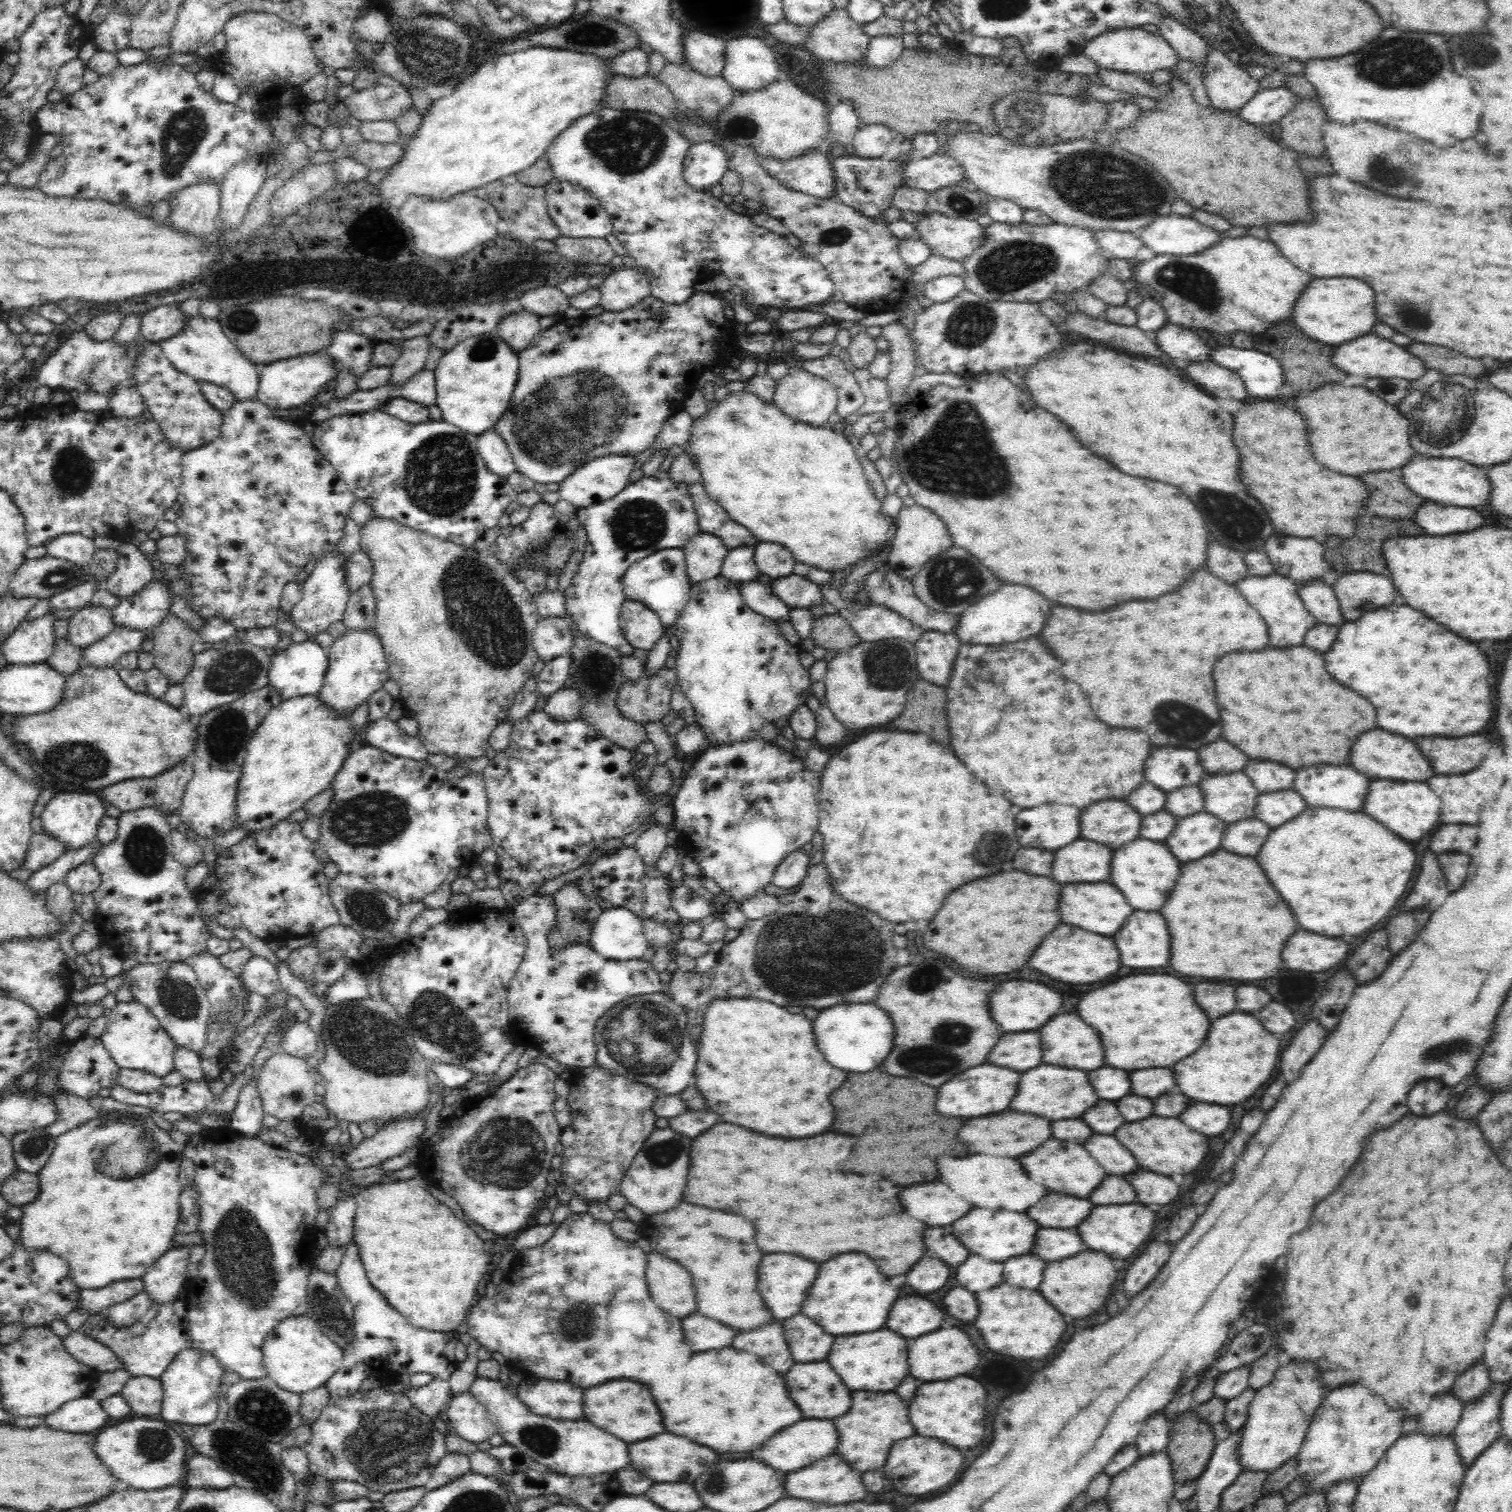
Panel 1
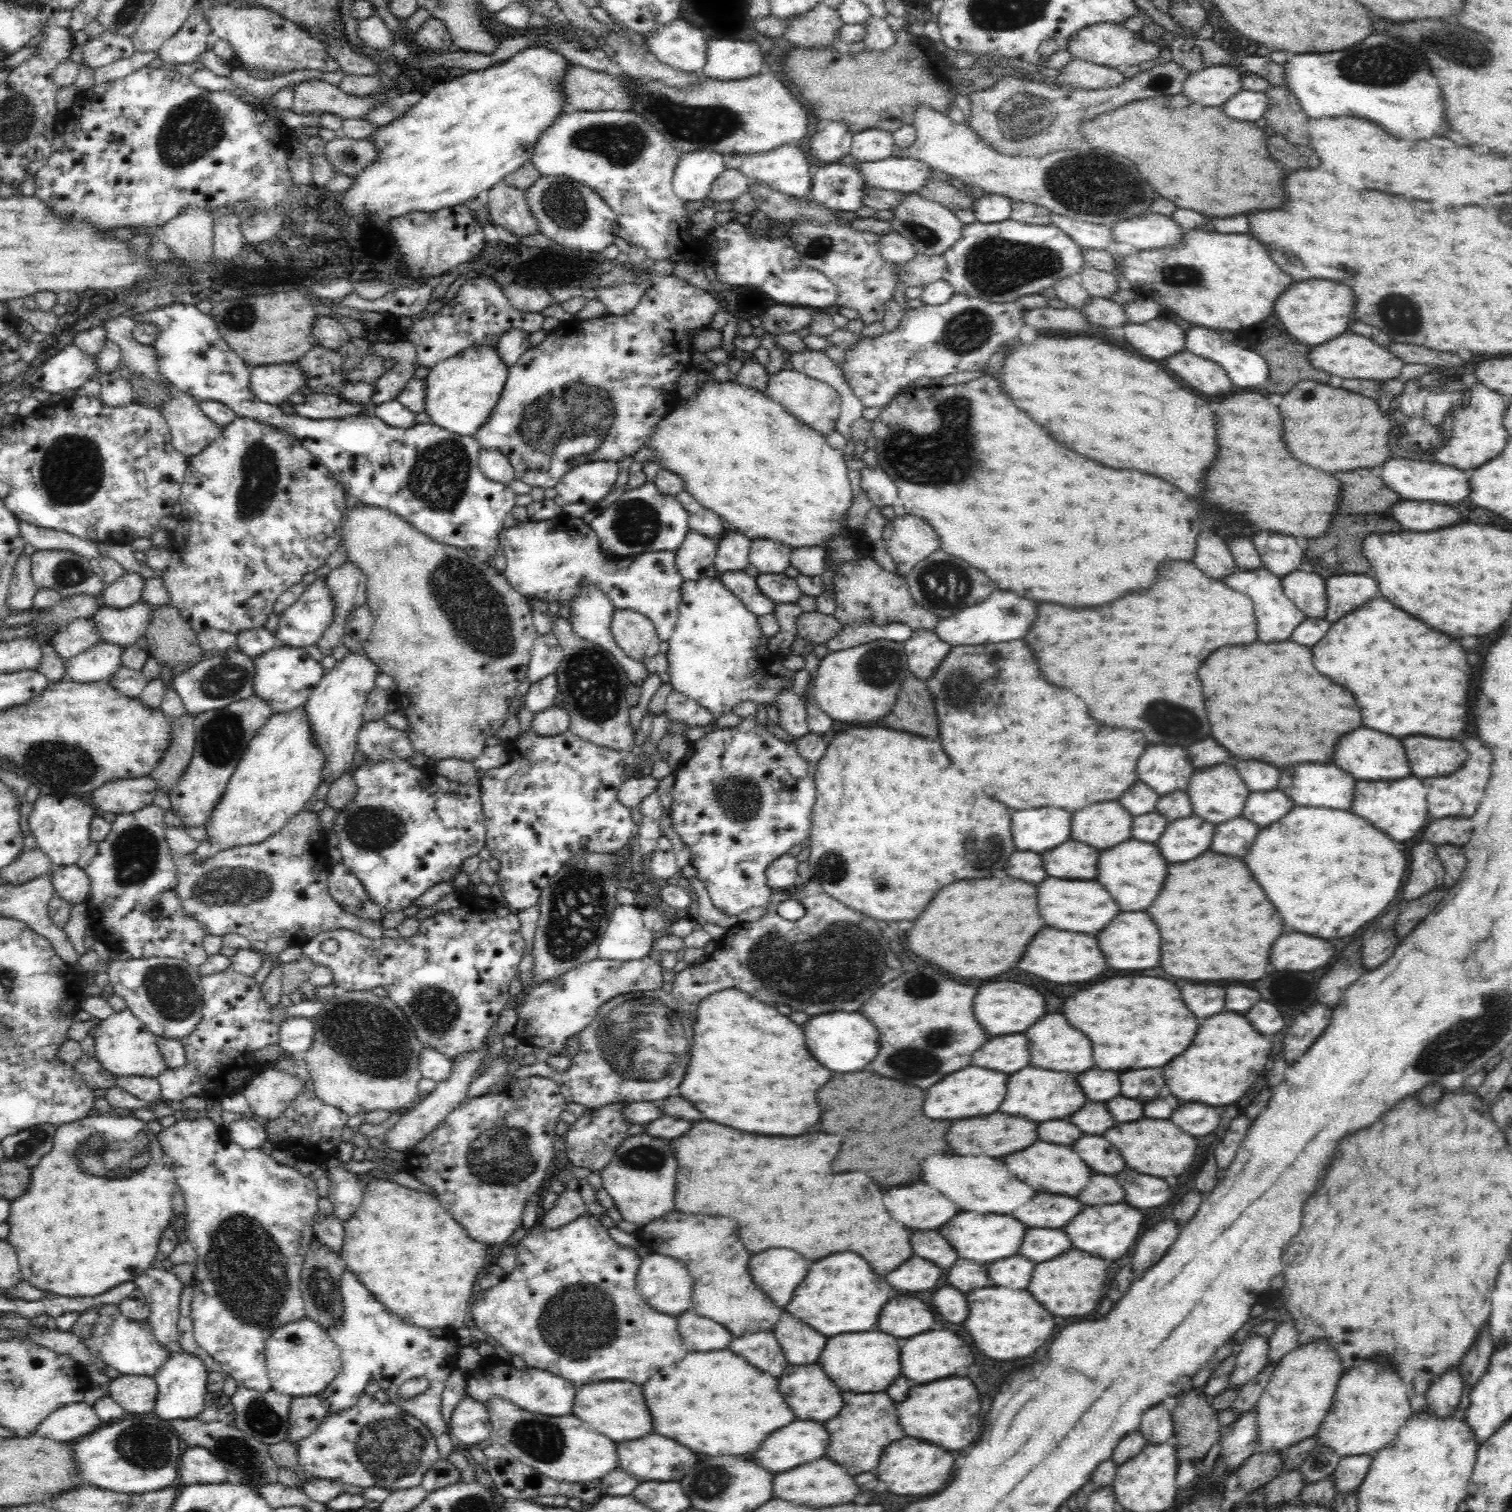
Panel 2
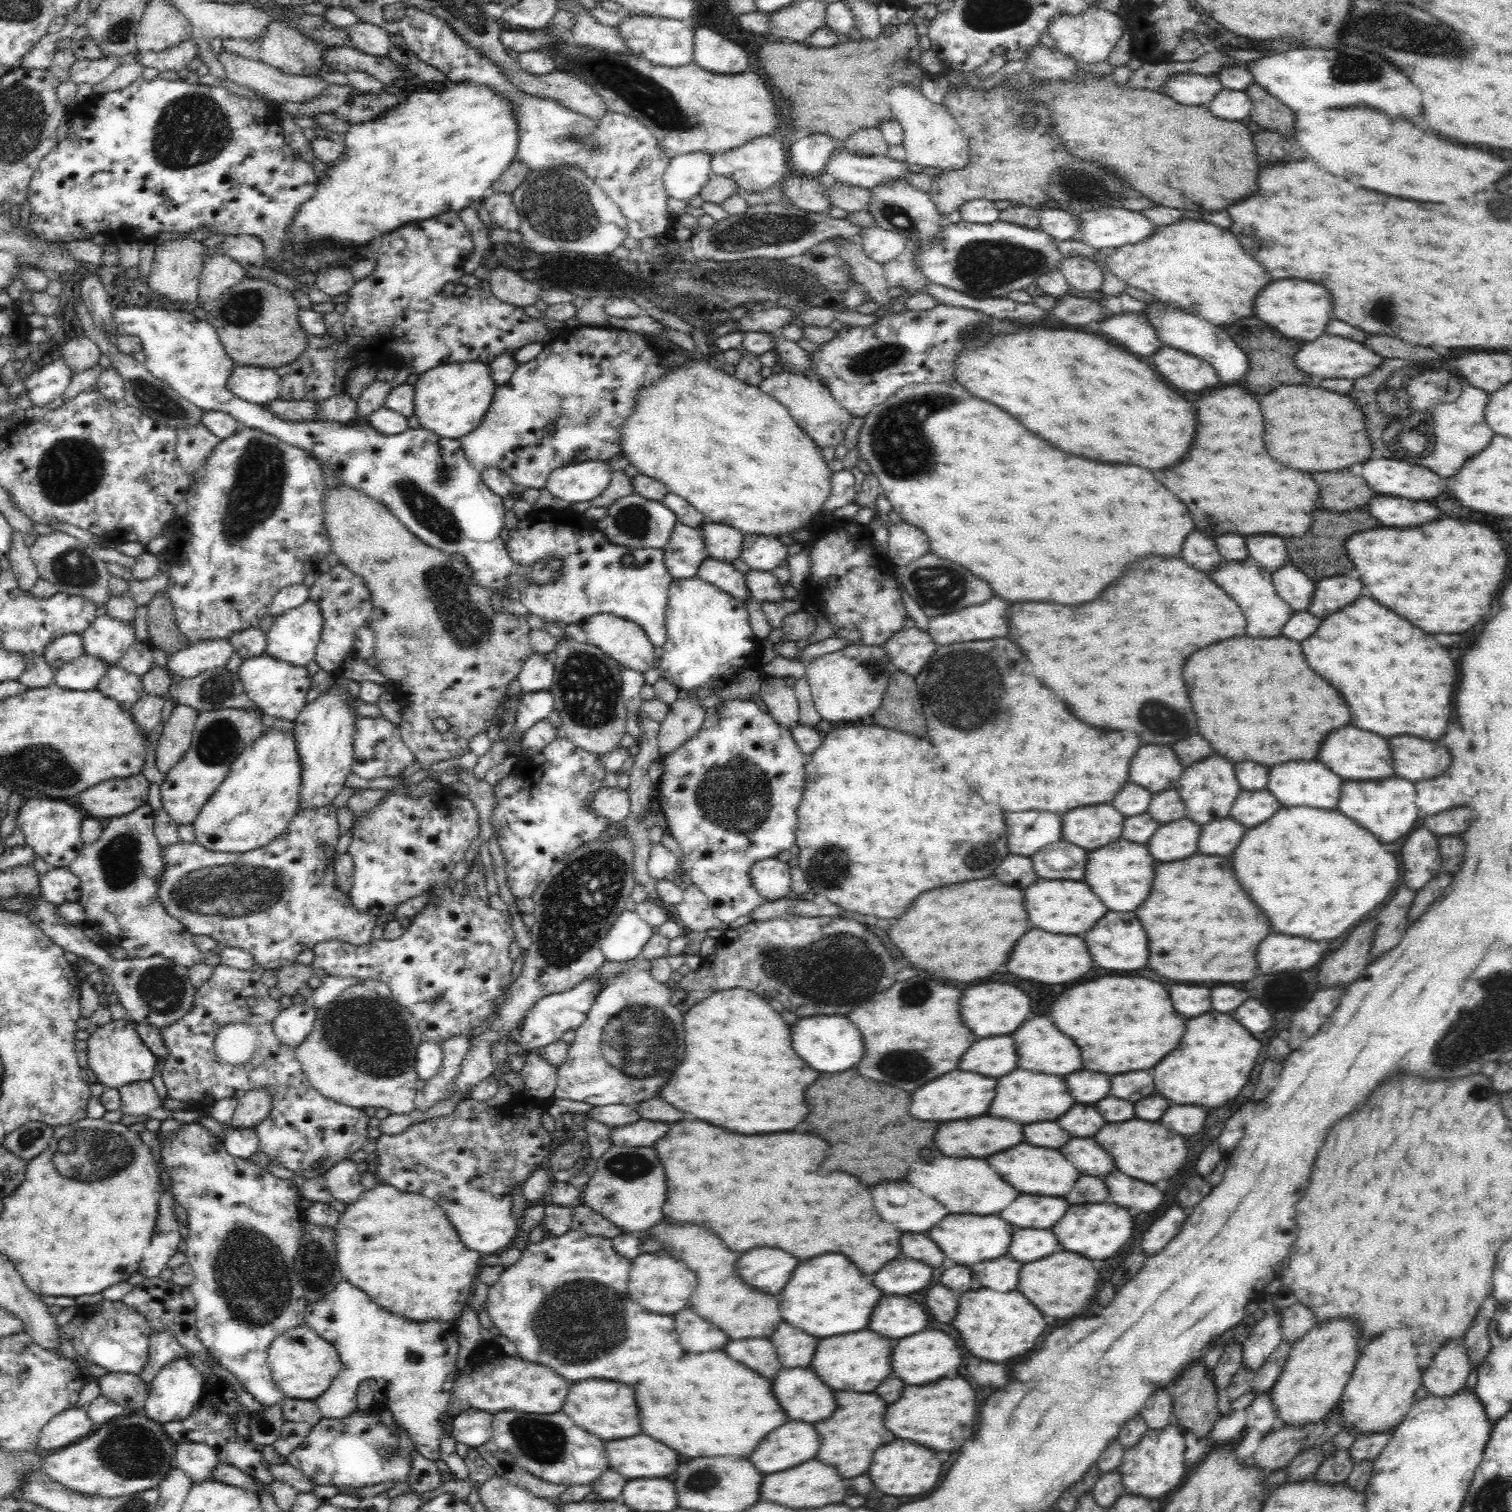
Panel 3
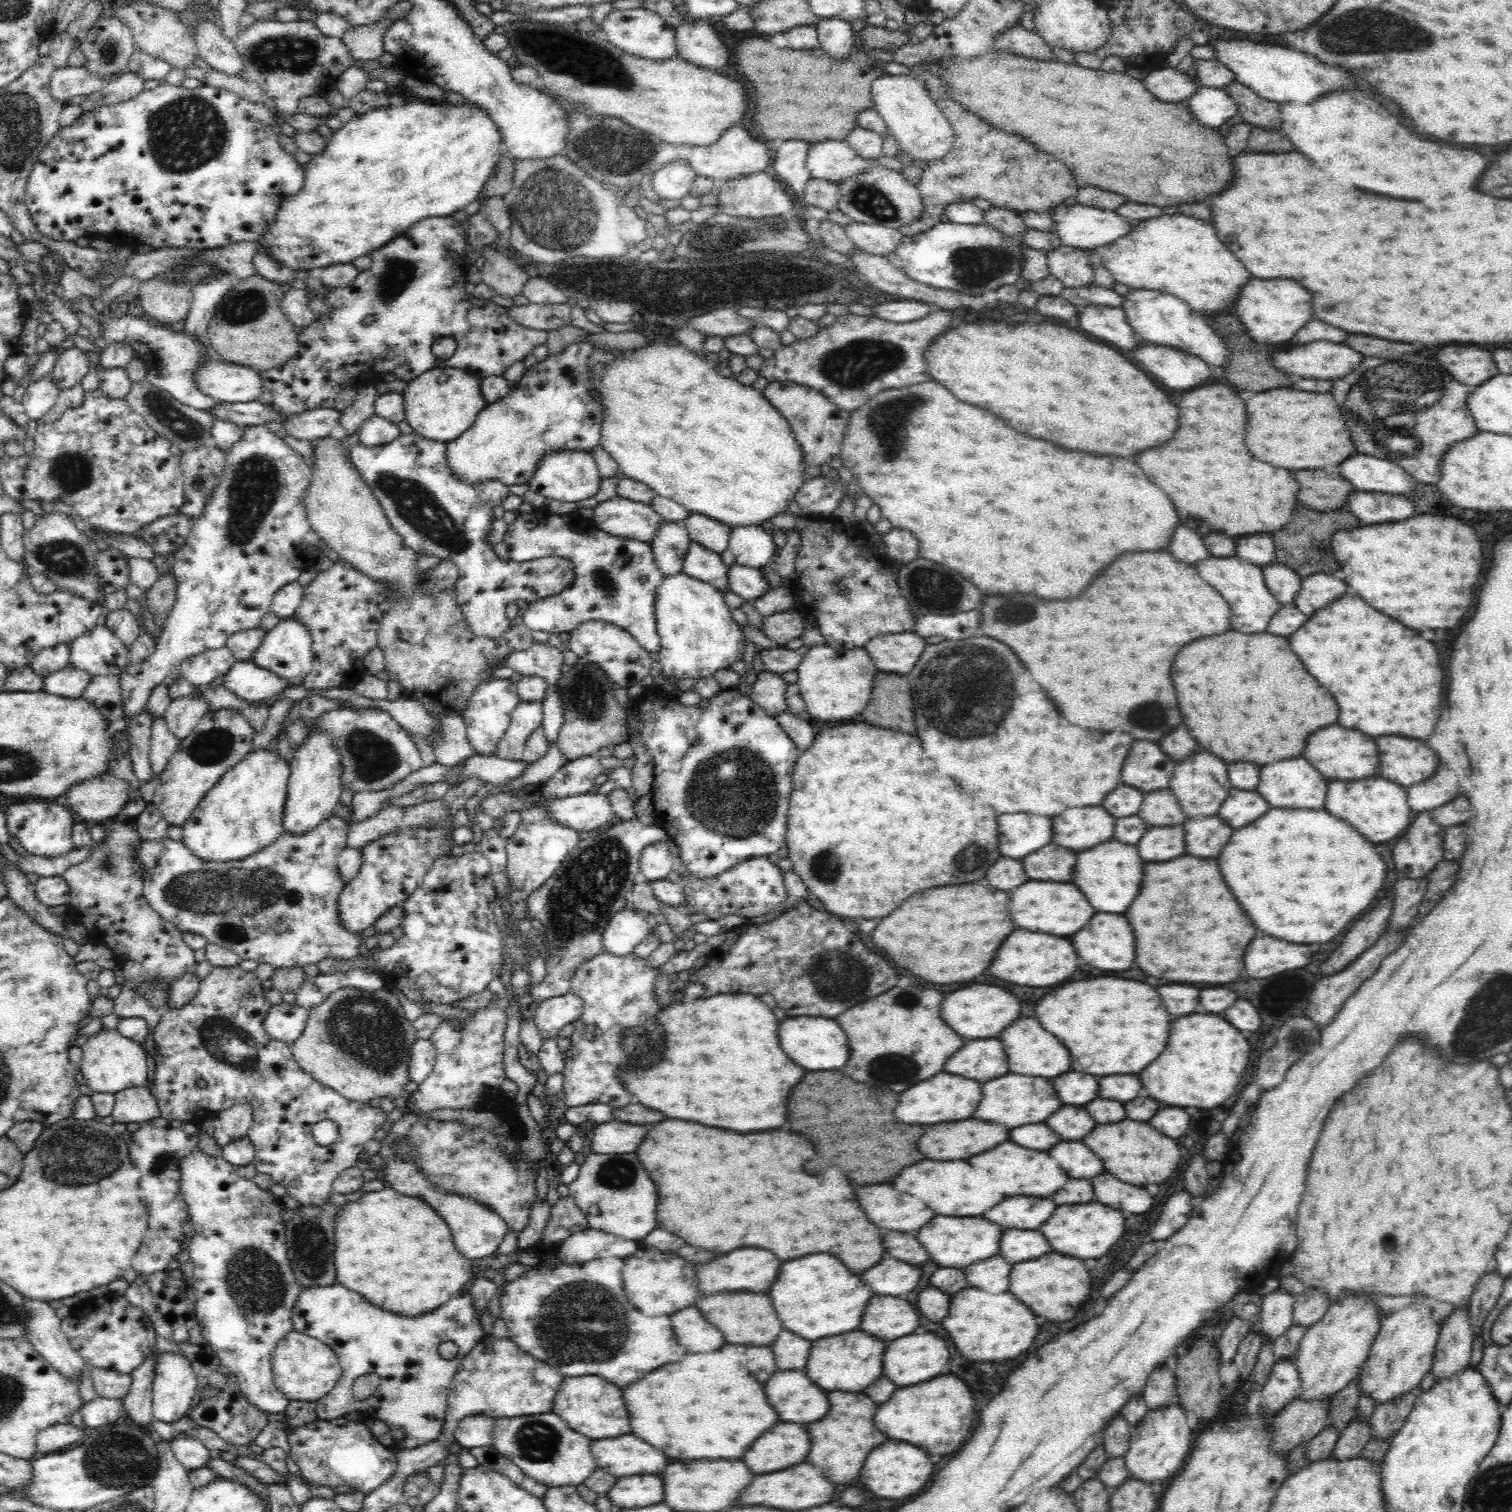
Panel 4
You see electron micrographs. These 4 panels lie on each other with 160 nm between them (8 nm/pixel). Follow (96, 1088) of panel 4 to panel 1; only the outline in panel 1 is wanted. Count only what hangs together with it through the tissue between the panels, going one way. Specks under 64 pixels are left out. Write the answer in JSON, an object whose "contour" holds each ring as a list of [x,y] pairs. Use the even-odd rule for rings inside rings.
{"contour":[[[117,1002],[117,1006],[107,1017],[107,1024],[100,1041],[112,1061],[121,1069],[144,1071],[162,1078],[174,1070],[174,1048],[172,1037],[160,1027],[158,1020],[140,1003]]]}

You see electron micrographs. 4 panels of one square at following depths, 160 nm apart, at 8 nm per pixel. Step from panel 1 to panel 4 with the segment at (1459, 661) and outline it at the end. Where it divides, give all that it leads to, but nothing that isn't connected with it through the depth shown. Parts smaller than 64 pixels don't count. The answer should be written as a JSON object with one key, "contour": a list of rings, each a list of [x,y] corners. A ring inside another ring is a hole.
{"contour":[[[1344,594],[1330,606],[1316,610],[1296,634],[1288,636],[1294,654],[1304,662],[1306,670],[1336,698],[1340,714],[1338,724],[1360,730],[1368,736],[1406,736],[1428,738],[1440,718],[1444,670],[1438,666],[1438,652],[1430,640],[1408,630],[1400,622],[1380,614],[1364,604],[1358,596]]]}

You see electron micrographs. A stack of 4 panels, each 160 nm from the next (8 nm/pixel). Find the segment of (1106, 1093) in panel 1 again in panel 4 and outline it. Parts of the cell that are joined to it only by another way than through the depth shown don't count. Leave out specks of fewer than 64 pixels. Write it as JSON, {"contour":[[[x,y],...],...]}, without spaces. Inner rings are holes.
{"contour":[[[1066,1072],[1058,1078],[1054,1078],[1052,1086],[1054,1086],[1058,1098],[1068,1106],[1070,1104],[1084,1106],[1090,1100],[1094,1100],[1096,1092],[1098,1092],[1098,1080],[1090,1074],[1080,1074],[1080,1072]]]}

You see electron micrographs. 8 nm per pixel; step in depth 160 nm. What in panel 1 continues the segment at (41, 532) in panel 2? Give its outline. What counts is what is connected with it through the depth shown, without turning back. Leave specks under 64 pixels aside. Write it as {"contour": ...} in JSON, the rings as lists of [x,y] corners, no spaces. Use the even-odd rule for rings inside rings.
{"contour":[[[62,534],[46,542],[46,554],[86,568],[96,550],[94,540],[82,534]]]}

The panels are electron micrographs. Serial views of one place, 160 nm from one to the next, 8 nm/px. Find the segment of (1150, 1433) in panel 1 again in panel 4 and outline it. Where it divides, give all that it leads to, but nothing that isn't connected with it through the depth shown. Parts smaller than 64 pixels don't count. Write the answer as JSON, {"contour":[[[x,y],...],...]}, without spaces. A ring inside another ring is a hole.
{"contour":[[[1166,1363],[1148,1375],[1144,1401],[1148,1408],[1162,1408],[1170,1402],[1179,1402],[1175,1372],[1172,1372]]]}

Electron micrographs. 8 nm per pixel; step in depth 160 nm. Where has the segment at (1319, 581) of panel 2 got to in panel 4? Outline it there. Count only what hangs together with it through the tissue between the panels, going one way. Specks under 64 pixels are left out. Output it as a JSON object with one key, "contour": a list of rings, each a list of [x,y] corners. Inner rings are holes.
{"contour":[[[1270,562],[1261,567],[1266,588],[1281,605],[1293,604],[1294,594],[1300,590],[1301,578],[1286,565]]]}

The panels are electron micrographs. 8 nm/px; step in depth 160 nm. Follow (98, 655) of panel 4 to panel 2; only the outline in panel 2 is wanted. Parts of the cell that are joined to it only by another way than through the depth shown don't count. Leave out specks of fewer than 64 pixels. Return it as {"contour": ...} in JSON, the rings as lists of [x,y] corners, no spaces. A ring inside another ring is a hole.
{"contour":[[[142,600],[122,610],[99,607],[92,618],[98,629],[98,642],[122,648],[138,642],[145,636],[152,609]]]}

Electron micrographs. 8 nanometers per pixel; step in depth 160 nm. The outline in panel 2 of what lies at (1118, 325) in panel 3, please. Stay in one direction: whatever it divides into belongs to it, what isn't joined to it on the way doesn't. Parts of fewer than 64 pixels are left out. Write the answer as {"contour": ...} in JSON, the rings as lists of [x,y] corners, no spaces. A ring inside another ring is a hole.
{"contour":[[[1162,317],[1144,324],[1126,322],[1116,333],[1122,333],[1130,346],[1154,361],[1168,358],[1184,349],[1182,328]]]}

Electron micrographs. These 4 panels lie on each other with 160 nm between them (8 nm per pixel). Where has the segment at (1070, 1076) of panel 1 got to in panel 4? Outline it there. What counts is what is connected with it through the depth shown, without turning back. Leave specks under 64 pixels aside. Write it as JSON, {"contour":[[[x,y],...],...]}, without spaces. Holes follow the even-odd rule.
{"contour":[[[1004,1074],[996,1080],[982,1084],[982,1100],[974,1110],[972,1118],[1016,1128],[1018,1124],[1036,1124],[1044,1122],[1050,1114],[1054,1114],[1062,1102],[1058,1100],[1052,1084],[1046,1078],[1028,1078],[1020,1074]]]}

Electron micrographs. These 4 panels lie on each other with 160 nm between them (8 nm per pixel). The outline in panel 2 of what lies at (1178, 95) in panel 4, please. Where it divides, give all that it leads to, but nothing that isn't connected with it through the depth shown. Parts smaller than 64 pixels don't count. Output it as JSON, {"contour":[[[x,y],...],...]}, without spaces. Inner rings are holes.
{"contour":[[[1218,65],[1189,73],[1181,92],[1189,101],[1202,106],[1220,107],[1238,90],[1242,90],[1240,72],[1226,65]]]}

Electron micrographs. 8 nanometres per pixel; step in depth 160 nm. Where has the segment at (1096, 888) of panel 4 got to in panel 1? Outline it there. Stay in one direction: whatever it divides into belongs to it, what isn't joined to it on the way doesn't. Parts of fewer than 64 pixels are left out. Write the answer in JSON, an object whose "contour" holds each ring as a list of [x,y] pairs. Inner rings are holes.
{"contour":[[[1136,838],[1128,842],[1128,846],[1118,848],[1112,856],[1110,868],[1112,868],[1110,882],[1124,894],[1126,902],[1134,910],[1146,910],[1146,912],[1162,908],[1180,874],[1180,862],[1174,858],[1174,854],[1164,844],[1150,842],[1144,838]]]}

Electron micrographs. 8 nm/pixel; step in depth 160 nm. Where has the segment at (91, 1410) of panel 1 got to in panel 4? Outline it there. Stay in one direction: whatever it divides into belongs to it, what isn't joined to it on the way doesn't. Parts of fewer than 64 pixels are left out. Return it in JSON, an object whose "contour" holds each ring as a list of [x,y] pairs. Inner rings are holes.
{"contour":[[[58,1424],[42,1430],[36,1438],[37,1456],[58,1453],[62,1448],[81,1442],[84,1431],[71,1424]]]}

